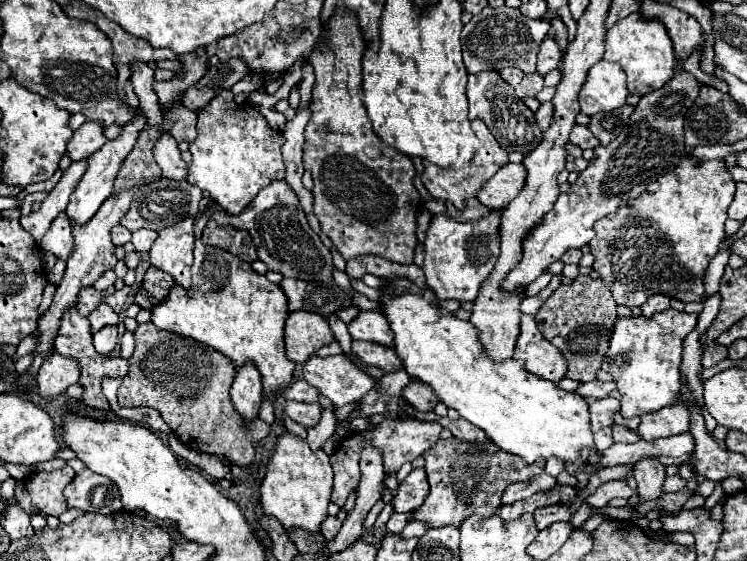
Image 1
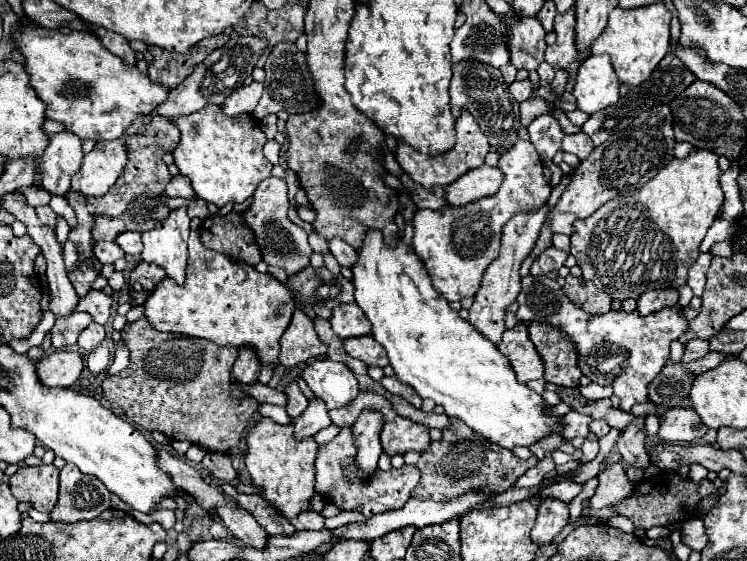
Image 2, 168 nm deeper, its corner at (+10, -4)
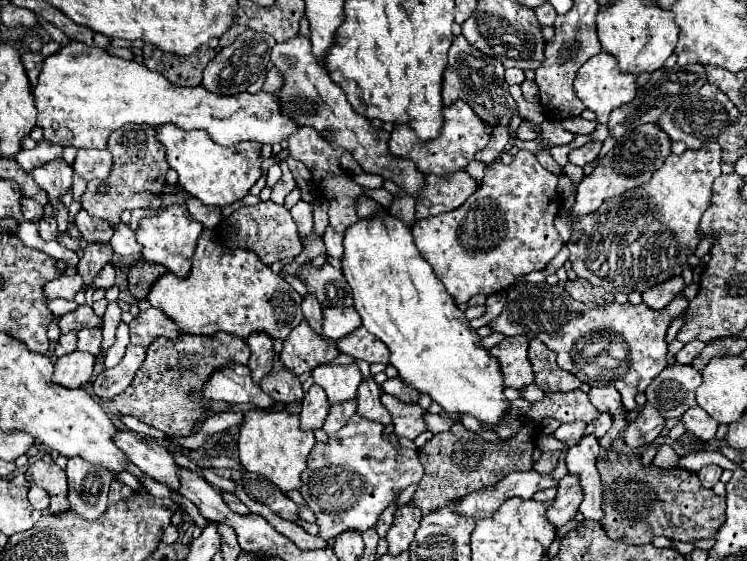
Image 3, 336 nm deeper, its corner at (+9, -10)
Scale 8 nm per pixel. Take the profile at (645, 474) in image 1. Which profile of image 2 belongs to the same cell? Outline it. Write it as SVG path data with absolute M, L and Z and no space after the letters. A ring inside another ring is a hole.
M645 415L635 417L627 429L619 435L617 439L617 447L619 453L623 455L623 461L627 467L635 465L635 467L649 467L649 453L645 449Z

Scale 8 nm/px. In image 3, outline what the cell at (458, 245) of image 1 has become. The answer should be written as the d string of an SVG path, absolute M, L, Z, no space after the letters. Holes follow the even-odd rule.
M518 151L510 165L490 163L486 175L480 183L480 189L468 197L464 205L450 213L440 213L436 217L418 219L412 227L414 243L420 255L432 265L436 275L442 279L446 293L454 299L454 303L466 303L474 295L494 295L504 287L510 287L518 281L518 277L528 275L532 271L542 271L548 261L562 249L562 239L554 229L554 215L558 213L558 177L546 171L534 153Z

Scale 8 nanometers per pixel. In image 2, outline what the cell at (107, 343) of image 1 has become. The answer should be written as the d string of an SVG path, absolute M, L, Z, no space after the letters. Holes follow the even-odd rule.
M91 323L89 327L85 327L85 329L81 331L77 345L79 345L79 349L81 349L83 353L89 353L89 351L93 351L103 339L105 339L105 329L103 329L103 325Z

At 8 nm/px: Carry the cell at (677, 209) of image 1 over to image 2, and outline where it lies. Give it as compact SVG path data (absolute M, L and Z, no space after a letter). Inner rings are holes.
M691 149L685 159L669 161L641 189L615 197L597 213L575 221L569 253L577 259L583 279L591 279L613 299L637 299L647 287L685 285L699 245L723 205L717 159L713 149Z

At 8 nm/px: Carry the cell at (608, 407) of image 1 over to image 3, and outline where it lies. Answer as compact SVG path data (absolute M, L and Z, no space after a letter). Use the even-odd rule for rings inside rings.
M572 421L572 423L564 423L564 425L560 425L560 427L556 429L554 437L556 437L558 441L566 443L568 447L574 447L574 445L576 445L576 443L582 439L584 429L586 429L586 423L584 423L584 421Z

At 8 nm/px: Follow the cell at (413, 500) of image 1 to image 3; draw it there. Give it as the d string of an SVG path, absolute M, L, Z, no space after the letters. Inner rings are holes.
M354 415L346 427L330 435L328 443L314 445L306 475L302 475L304 485L300 493L318 517L316 523L322 539L332 539L342 531L368 531L400 491L420 483L424 469L418 453L412 449L398 453L390 441L382 439L382 431L384 427L380 423L370 423Z

